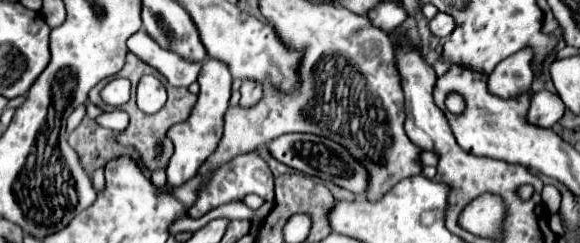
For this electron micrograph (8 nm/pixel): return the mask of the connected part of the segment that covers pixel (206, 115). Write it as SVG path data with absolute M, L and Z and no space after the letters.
M215 59L205 61L199 71L197 83L201 89L197 95L195 109L191 109L191 117L187 117L187 121L183 121L183 123L173 125L167 133L175 145L175 151L167 165L167 185L171 189L175 189L175 187L183 185L185 181L189 181L191 177L195 177L199 167L217 149L217 145L223 137L223 117L225 117L225 111L229 107L229 97L231 97L231 73L227 71L227 65L223 65Z

